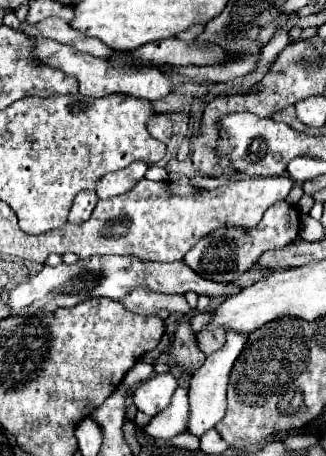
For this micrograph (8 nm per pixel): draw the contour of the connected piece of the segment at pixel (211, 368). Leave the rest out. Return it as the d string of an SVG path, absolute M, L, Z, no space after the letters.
M228 331L228 339L226 345L212 353L210 357L206 357L204 365L192 375L190 379L190 389L188 389L188 401L190 401L190 417L188 417L188 433L202 437L208 429L212 429L226 413L226 387L228 387L228 377L230 377L230 369L236 361L236 357L240 355L242 347L246 343L246 335Z

